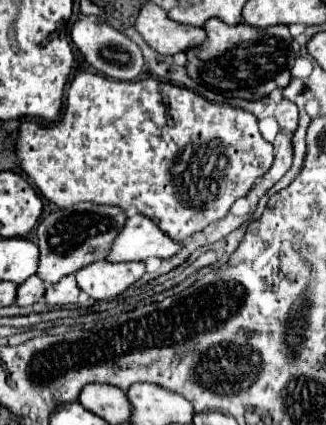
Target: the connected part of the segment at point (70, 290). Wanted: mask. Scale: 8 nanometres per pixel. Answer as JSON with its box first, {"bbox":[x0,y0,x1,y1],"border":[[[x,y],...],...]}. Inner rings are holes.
{"bbox":[45,275,79,305],"border":[[[67,275],[63,277],[59,283],[47,287],[45,291],[45,301],[49,305],[65,305],[65,303],[77,303],[79,299],[79,285],[75,281],[75,275]]]}

